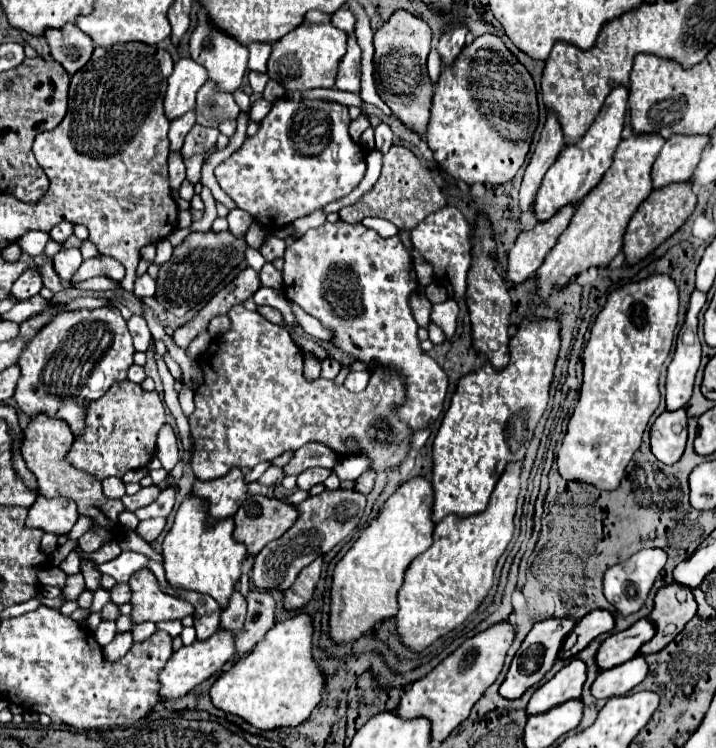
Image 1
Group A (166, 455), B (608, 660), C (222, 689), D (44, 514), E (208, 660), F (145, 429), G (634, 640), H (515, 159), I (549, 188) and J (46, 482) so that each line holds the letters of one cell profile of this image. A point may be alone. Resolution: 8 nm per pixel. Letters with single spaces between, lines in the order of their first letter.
A
B G
C
D
E
F
H
I
J

